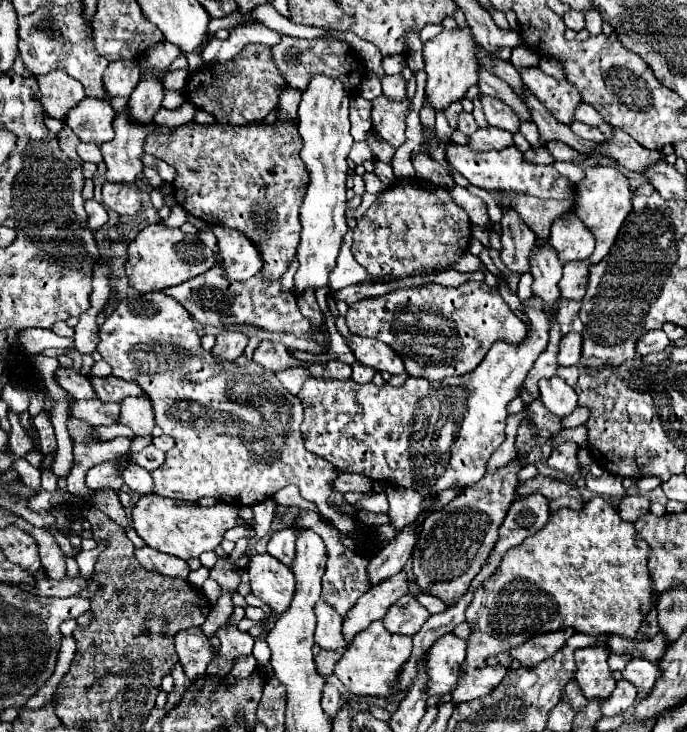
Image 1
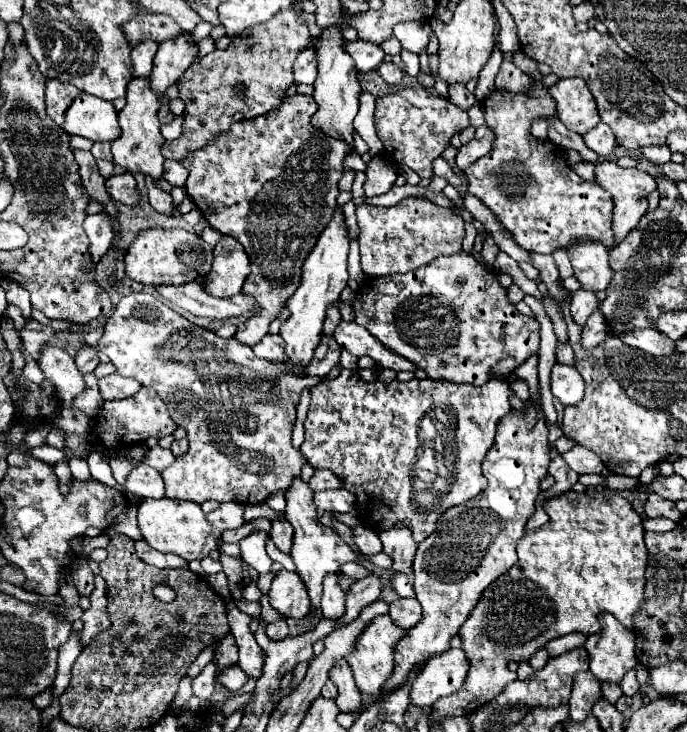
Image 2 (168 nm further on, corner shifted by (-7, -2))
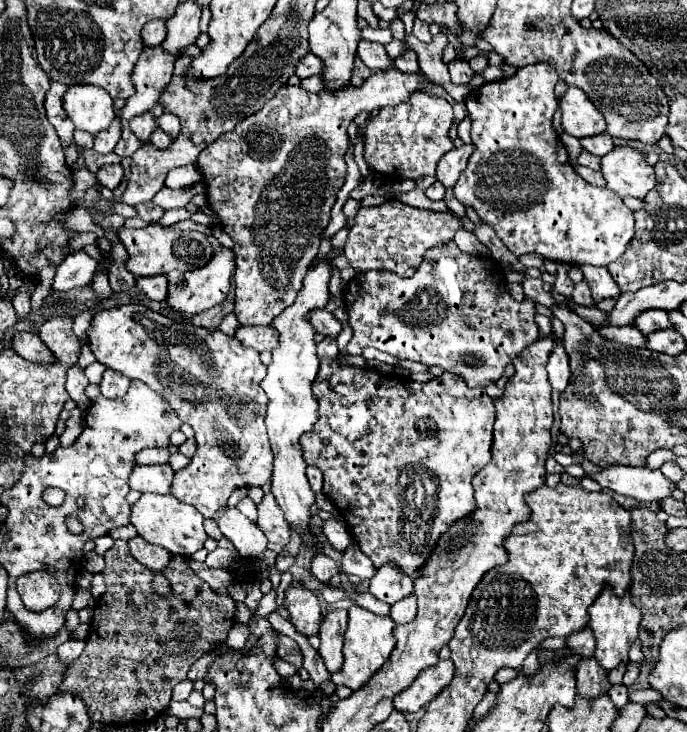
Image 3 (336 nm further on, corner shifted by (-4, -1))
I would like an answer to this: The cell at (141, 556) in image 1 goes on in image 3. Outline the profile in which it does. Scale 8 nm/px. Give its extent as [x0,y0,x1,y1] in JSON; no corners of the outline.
[128,537,170,573]

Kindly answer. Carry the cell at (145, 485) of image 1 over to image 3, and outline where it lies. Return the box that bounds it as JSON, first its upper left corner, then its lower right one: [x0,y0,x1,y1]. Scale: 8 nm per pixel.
[130,465,172,493]

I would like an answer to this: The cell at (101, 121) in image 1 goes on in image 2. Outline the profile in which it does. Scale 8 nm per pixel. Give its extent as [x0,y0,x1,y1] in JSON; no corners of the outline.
[65,92,119,142]

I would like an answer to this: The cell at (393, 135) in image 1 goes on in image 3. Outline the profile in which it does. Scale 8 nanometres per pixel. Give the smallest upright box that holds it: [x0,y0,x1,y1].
[364,91,454,179]

